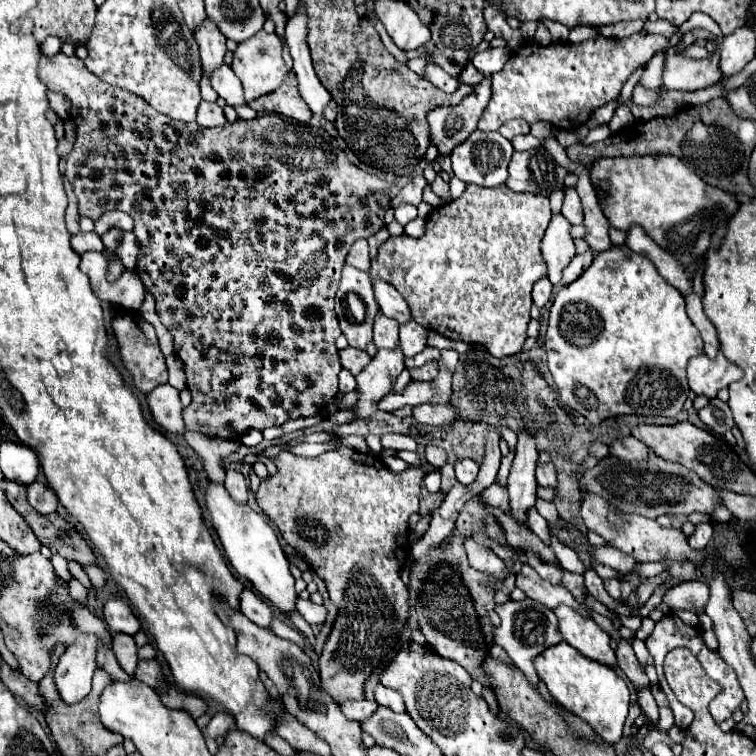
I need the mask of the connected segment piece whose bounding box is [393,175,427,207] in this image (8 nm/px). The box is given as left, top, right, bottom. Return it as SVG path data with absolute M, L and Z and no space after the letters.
M421 175L419 179L415 179L413 181L413 185L405 185L401 191L399 191L399 195L393 199L393 207L395 205L399 205L399 203L411 203L411 205L419 205L421 203L421 193L423 193L423 189L427 187L427 179Z

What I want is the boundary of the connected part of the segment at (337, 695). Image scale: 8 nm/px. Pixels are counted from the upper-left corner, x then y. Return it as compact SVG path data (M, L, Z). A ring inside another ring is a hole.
M339 447L339 449L333 449L333 451L325 451L317 457L299 457L299 455L293 455L291 451L283 451L279 453L279 457L275 459L275 465L277 465L277 475L269 477L269 479L263 479L261 485L259 485L259 491L257 491L257 503L259 507L263 509L263 513L279 527L283 539L293 547L297 549L297 553L301 553L301 557L305 557L303 561L307 561L311 565L311 569L325 581L327 585L327 591L329 591L329 597L333 601L333 605L337 607L337 617L335 617L335 623L333 623L333 629L323 645L323 653L319 657L319 671L321 671L321 683L325 687L325 691L333 697L335 703L341 703L343 699L365 699L365 681L369 679L369 675L377 669L377 667L385 667L385 663L395 655L395 651L399 649L399 641L401 641L401 633L405 631L407 627L407 621L409 621L409 591L401 579L401 569L411 553L411 547L409 547L409 517L413 513L419 513L419 499L421 499L421 483L423 483L423 477L425 473L417 467L409 467L401 473L391 473L387 469L387 465L381 461L381 457L373 455L373 453L361 453L361 451L355 451L355 449L349 449L349 447Z

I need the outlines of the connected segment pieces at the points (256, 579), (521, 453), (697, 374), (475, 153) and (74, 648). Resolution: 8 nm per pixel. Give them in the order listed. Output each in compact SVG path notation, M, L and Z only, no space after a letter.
M207 483L205 487L205 505L211 517L211 523L221 539L223 551L227 555L227 559L231 561L233 569L249 579L253 583L253 587L267 597L275 607L279 607L279 611L283 615L289 615L295 609L295 601L297 601L297 593L293 589L293 575L289 571L289 561L277 541L275 531L271 529L271 525L265 521L263 515L255 513L249 505L245 503L237 503L229 491L225 489L223 483Z
M521 433L515 449L515 459L509 475L509 497L511 509L517 521L525 523L525 511L535 505L537 499L537 481L535 481L535 465L537 465L537 449L535 439L529 433Z
M723 351L717 353L715 359L709 359L705 353L689 359L687 367L689 387L697 395L707 395L713 399L719 389L729 387L729 383L739 381L743 377L741 367L735 367L733 361L729 361Z
M475 131L469 135L467 141L459 143L453 151L451 151L451 163L453 163L453 173L455 177L459 177L465 183L475 183L481 187L497 187L503 185L509 177L507 173L507 165L511 159L513 147L511 143L499 135L497 131L493 133L485 133L485 131Z
M83 635L73 643L59 659L55 667L55 685L59 697L65 703L79 703L91 691L91 677L97 669L95 665L95 635Z

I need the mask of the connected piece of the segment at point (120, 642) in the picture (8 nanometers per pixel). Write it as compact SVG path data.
M115 635L113 637L113 651L119 665L131 675L131 661L139 661L139 647L135 645L133 637L129 635Z

